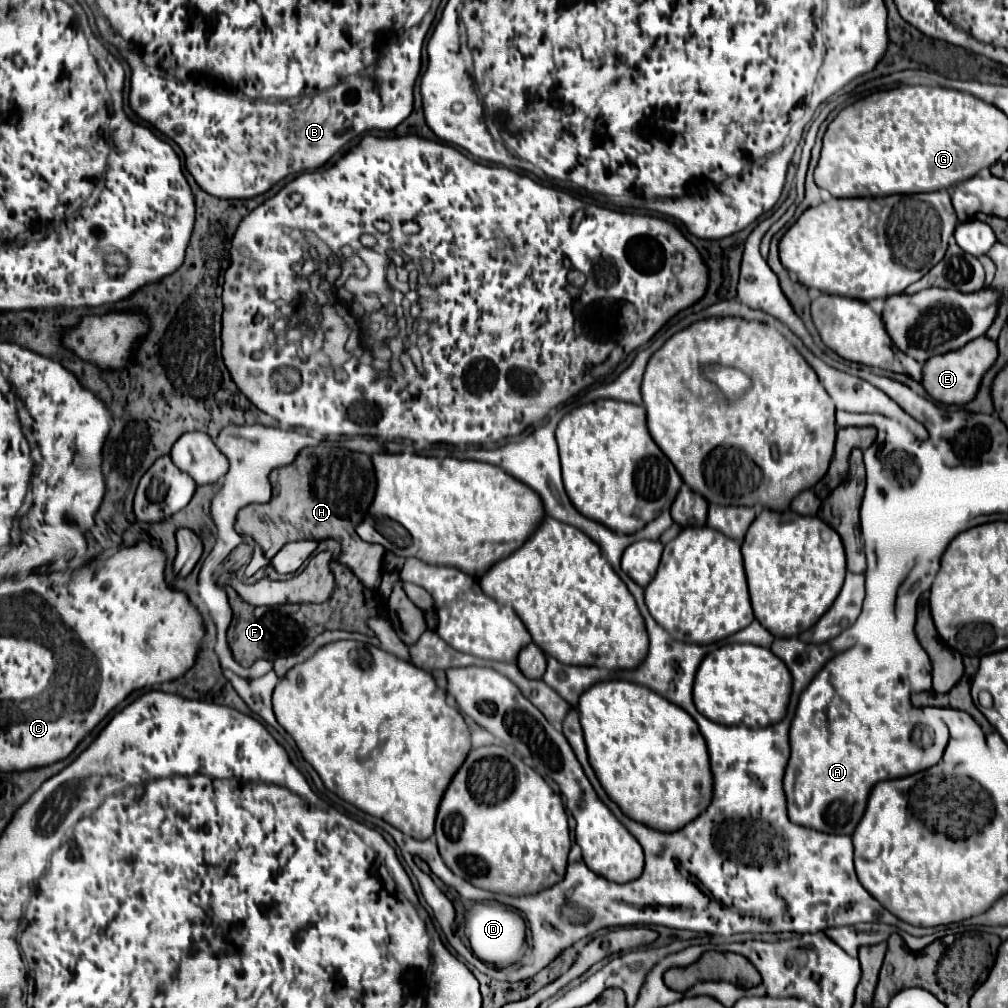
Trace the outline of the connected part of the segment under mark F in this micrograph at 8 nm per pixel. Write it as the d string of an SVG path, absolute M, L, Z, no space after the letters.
M326 540L320 544L320 550L330 550L332 552L332 570L336 574L336 590L332 594L330 600L326 600L324 604L286 604L286 606L268 606L268 608L254 608L250 604L246 604L246 610L234 610L234 622L228 628L228 644L234 652L234 658L242 664L242 666L252 666L256 660L266 658L266 660L276 660L276 656L280 656L280 638L282 638L282 658L290 656L298 650L302 650L304 646L308 646L318 634L326 632L326 630L350 630L356 632L360 630L360 634L368 634L374 636L374 632L368 628L368 620L374 616L380 616L380 612L384 610L384 600L380 602L380 592L376 590L368 590L364 588L364 584L356 578L356 574L352 574L352 570L348 566L342 566L338 562L338 554L340 554L340 544L336 540Z

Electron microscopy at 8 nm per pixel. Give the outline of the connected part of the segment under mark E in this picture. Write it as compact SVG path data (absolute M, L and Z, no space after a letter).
M986 336L976 338L974 342L968 342L966 346L962 346L962 350L952 350L950 354L940 354L940 356L928 358L922 366L922 386L938 402L966 404L976 396L980 380L982 380L984 372L994 364L996 356L998 356L998 348L996 348L994 340L990 340Z

